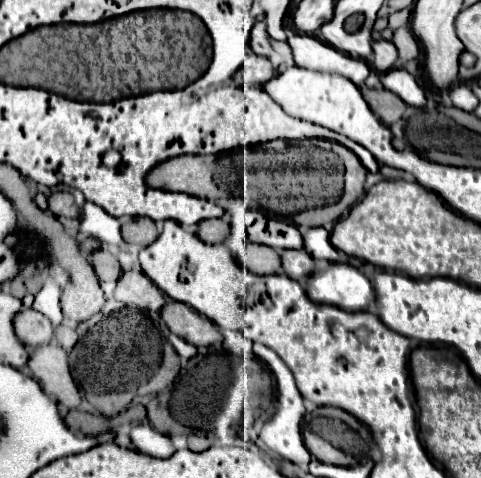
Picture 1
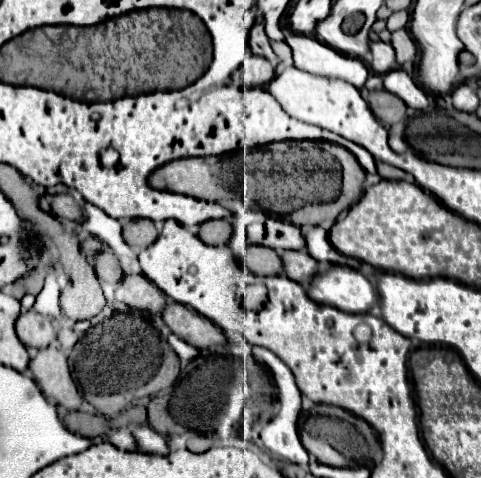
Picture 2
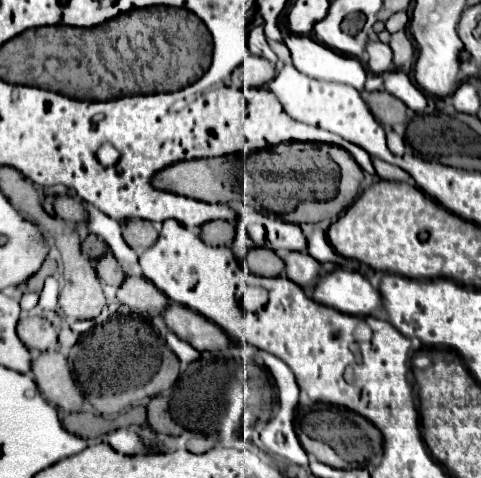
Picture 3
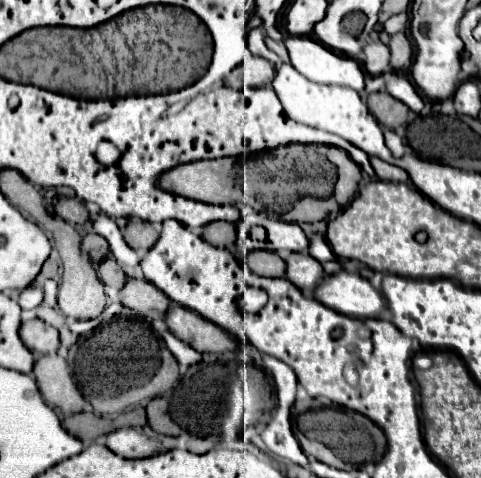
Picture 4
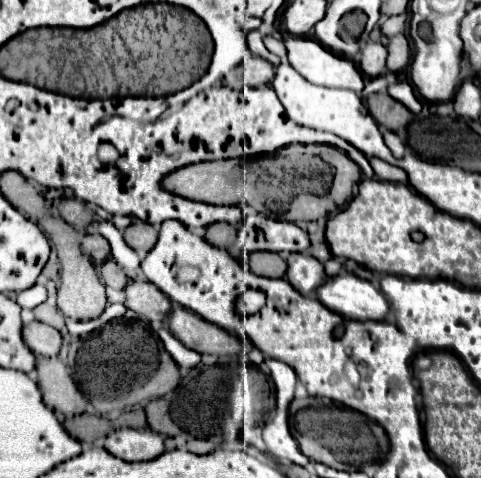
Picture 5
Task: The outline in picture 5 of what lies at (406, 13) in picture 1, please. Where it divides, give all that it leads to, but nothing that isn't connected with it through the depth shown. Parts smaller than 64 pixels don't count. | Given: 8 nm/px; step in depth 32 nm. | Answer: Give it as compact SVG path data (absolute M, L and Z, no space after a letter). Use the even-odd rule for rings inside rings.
M398 14L398 16L390 16L384 24L382 24L382 34L386 34L388 38L392 38L398 32L404 32L406 28L406 14Z

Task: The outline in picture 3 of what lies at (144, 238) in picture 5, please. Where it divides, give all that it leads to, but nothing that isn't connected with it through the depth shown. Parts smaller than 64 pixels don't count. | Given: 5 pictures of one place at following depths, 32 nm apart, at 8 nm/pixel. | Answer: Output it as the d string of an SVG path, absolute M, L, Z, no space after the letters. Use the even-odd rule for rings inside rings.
M132 218L132 220L124 222L122 236L124 236L126 244L132 246L132 248L150 248L156 242L158 232L152 226L152 222L140 220L140 218Z

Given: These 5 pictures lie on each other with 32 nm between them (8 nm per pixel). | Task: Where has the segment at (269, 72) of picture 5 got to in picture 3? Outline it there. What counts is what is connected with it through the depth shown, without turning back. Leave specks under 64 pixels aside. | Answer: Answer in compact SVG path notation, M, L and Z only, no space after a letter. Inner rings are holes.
M250 56L242 64L242 70L244 70L244 84L250 86L268 86L276 76L274 66L268 60L258 56Z

